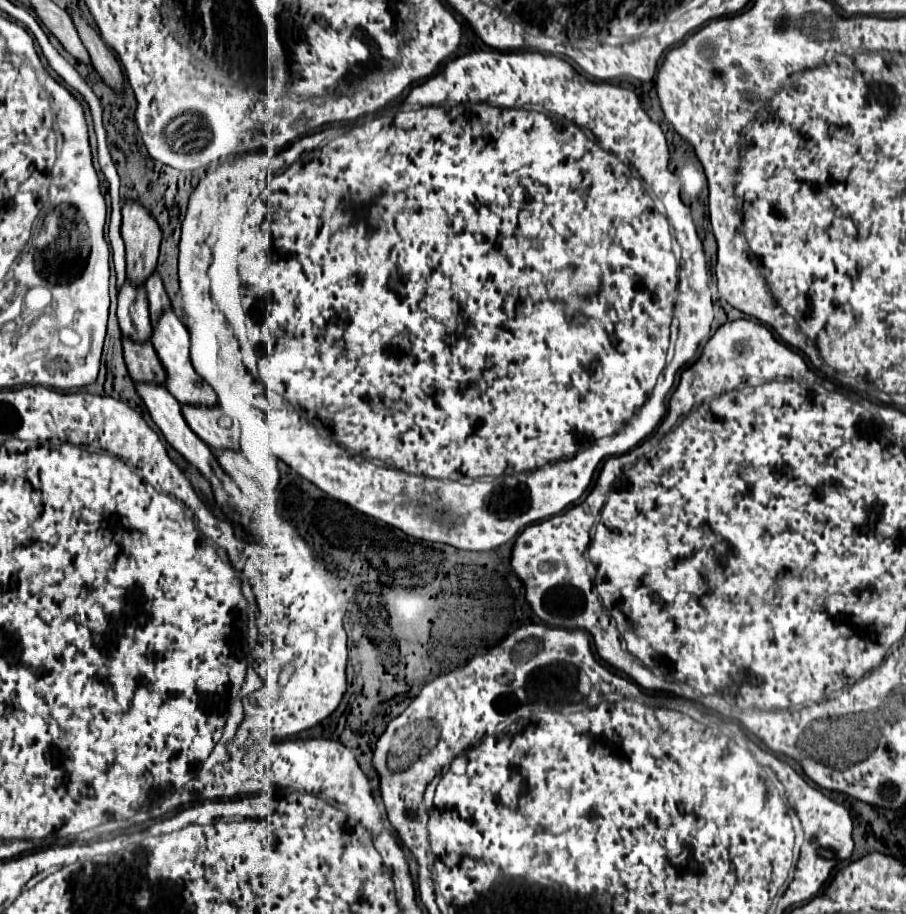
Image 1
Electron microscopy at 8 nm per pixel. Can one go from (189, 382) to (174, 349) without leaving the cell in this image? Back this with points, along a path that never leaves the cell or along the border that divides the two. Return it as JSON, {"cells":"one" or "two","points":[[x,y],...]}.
{"cells":"one","points":[[179,366]]}

